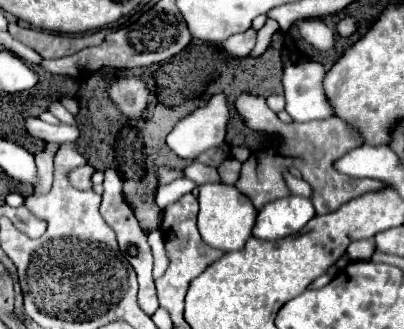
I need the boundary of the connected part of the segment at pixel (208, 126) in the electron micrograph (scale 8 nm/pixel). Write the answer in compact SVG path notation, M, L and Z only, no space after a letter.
M222 94L214 96L206 106L194 110L180 120L168 134L166 142L180 158L194 160L200 152L224 144L228 122L228 106Z

